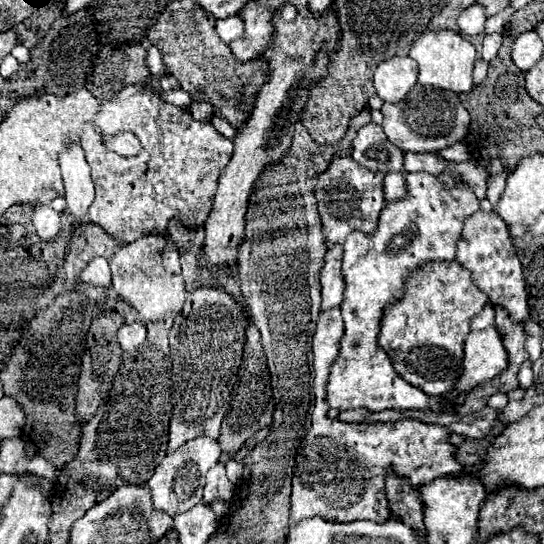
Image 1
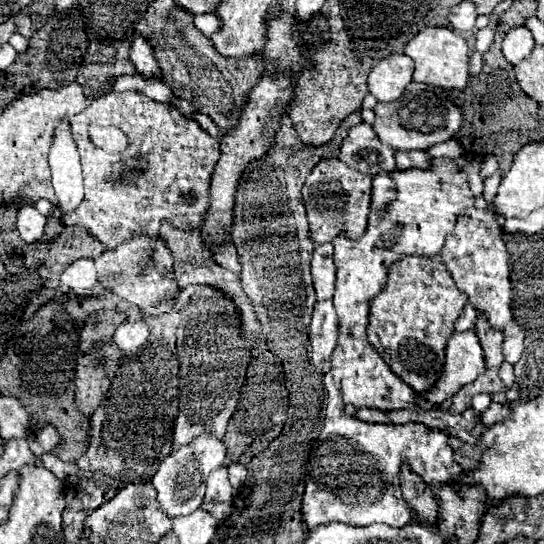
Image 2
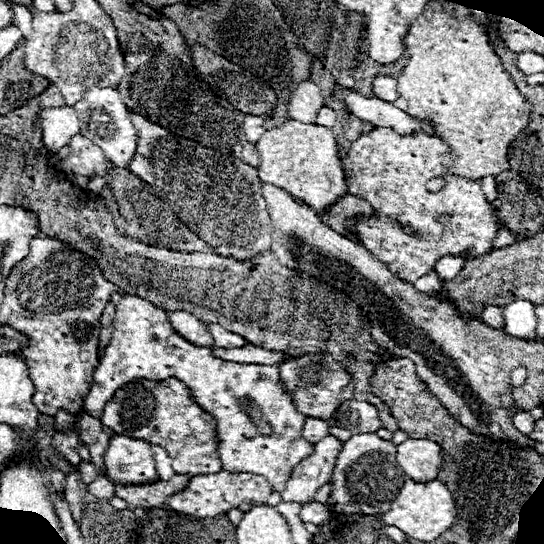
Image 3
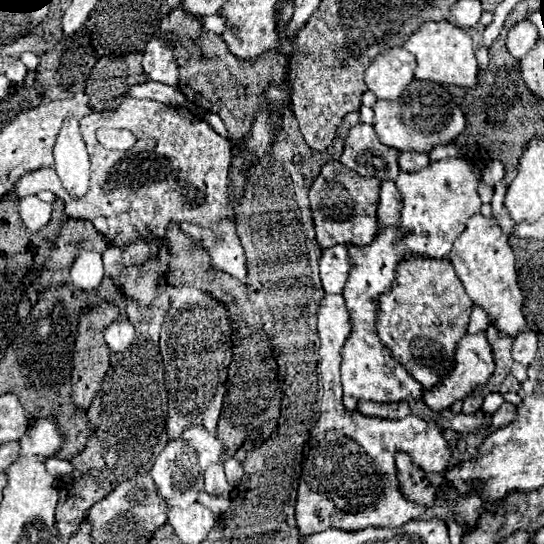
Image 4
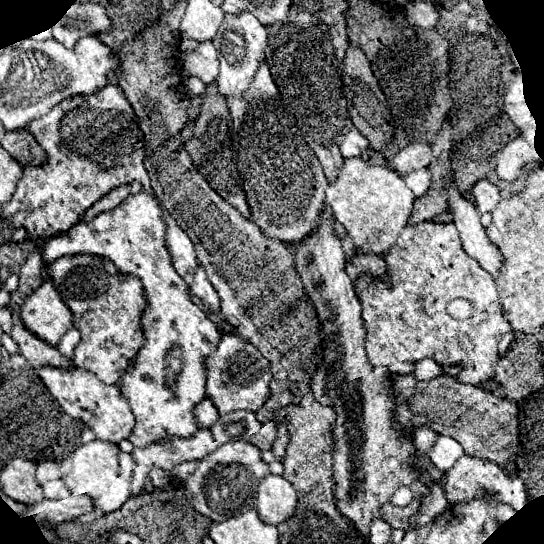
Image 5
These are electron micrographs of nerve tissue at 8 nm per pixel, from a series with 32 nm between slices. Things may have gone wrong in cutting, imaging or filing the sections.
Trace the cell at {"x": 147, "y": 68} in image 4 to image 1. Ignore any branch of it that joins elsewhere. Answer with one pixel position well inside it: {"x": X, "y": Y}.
{"x": 155, "y": 63}

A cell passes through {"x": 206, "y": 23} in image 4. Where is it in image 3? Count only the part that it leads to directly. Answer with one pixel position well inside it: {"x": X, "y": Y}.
{"x": 520, "y": 321}

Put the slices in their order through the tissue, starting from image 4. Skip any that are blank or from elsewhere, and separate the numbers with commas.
4, 2, 1, 5, 3

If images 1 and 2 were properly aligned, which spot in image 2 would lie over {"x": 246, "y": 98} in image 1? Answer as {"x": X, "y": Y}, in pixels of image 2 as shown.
{"x": 232, "y": 95}

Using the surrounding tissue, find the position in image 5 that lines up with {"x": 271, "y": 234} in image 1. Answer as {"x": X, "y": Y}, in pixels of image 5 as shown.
{"x": 285, "y": 304}

